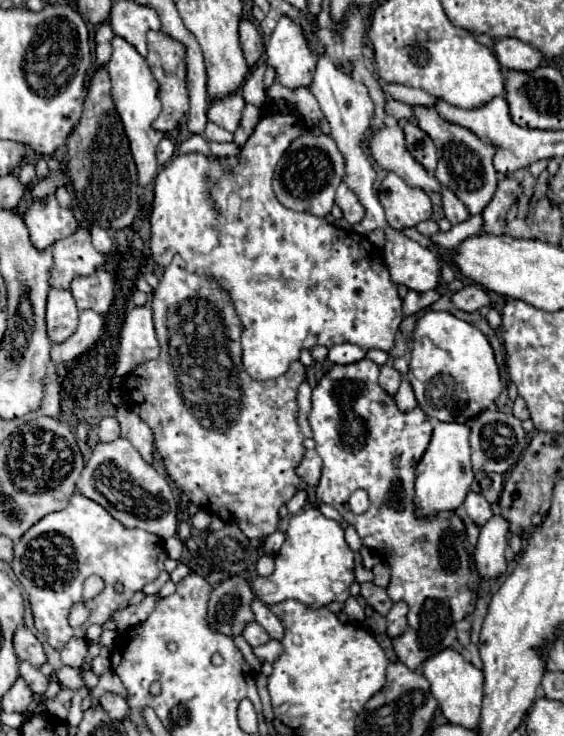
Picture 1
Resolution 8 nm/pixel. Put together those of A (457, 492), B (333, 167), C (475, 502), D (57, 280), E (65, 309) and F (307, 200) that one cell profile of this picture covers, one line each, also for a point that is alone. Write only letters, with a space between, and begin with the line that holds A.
A
B F
C
D
E

